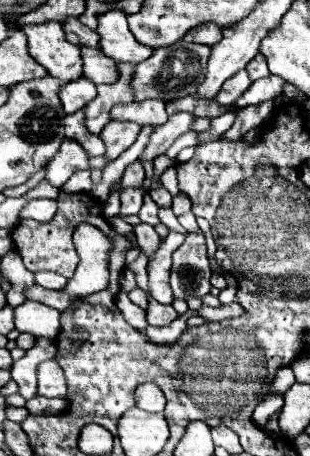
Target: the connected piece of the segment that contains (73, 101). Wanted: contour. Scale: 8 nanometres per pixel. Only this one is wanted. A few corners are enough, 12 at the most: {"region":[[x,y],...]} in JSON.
{"region":[[82,77],[62,85],[64,111],[86,107],[96,97],[96,85]]}

